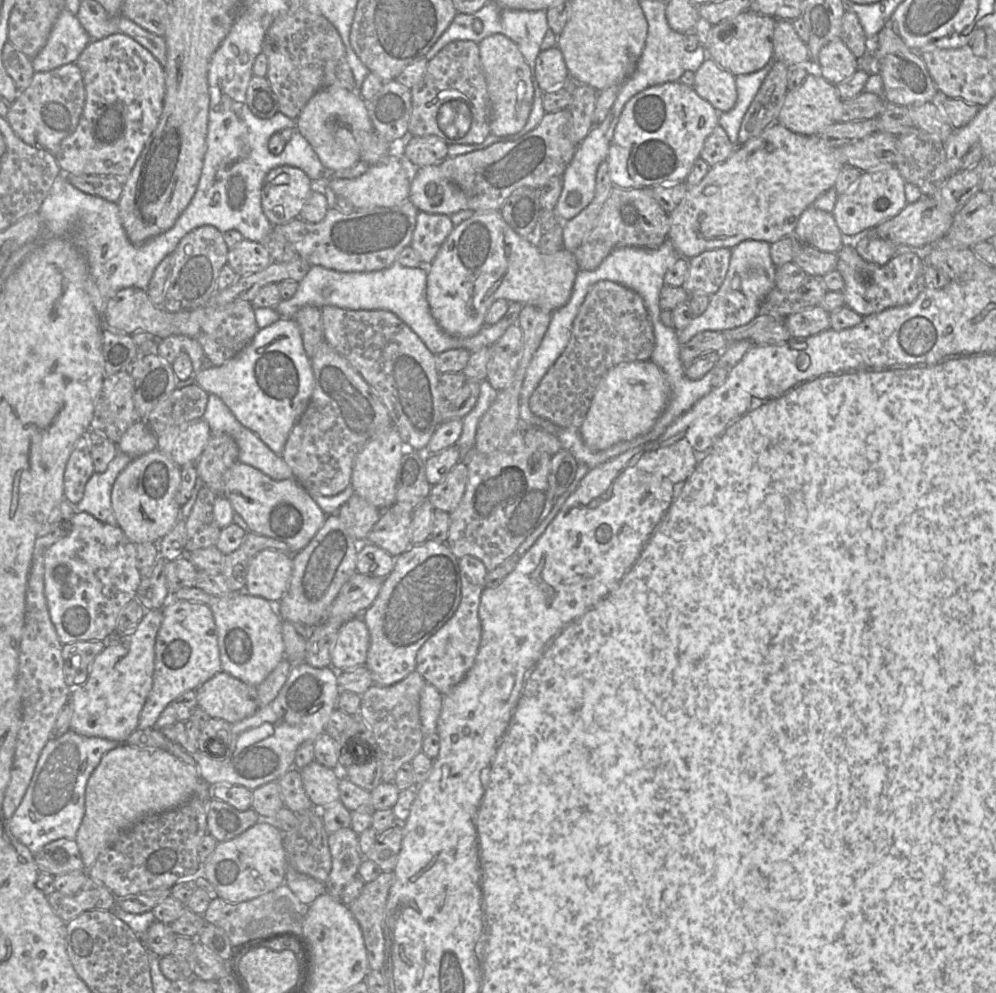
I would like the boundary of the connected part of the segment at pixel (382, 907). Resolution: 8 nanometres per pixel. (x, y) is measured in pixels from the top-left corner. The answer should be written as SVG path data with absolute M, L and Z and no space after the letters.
M382 871L375 880L365 883L360 895L349 905L361 928L371 970L383 970L386 966L384 918L393 882L394 872Z

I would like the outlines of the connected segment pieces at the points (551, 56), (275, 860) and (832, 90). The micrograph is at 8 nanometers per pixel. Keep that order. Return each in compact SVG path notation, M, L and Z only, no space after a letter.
M558 46L540 51L535 62L535 76L542 92L548 92L561 85L569 72Z
M264 822L256 823L231 840L218 842L213 854L202 866L202 875L215 887L219 898L230 903L249 901L275 890L285 883L286 873L287 858L283 846L282 831Z
M811 70L799 88L787 91L777 122L788 130L803 135L816 136L826 127L838 122L842 99L836 85L825 80L817 70Z

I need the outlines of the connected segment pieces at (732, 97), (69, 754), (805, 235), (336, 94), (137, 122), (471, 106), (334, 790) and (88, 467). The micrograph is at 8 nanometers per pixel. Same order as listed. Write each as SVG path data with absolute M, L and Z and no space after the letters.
M706 57L695 71L693 88L719 113L727 112L734 107L737 100L735 77L712 58Z
M68 730L56 739L49 739L38 759L33 777L27 791L13 816L8 820L10 832L35 856L45 845L66 838L75 840L85 814L85 790L88 779L110 750L125 742L101 737L88 737Z
M812 205L799 216L793 235L803 244L822 252L834 253L839 251L846 239L832 214Z
M336 85L323 88L312 96L296 119L296 130L310 143L329 173L356 165L360 161L362 138L375 131L366 101L359 92Z
M121 33L100 40L91 40L75 64L82 73L86 100L75 131L62 140L58 152L54 154L57 163L62 174L109 175L126 178L161 117L166 90L164 68L147 49Z
M457 40L445 45L427 63L423 78L410 89L409 136L440 137L448 145L481 144L490 135L491 104L478 44Z
M314 760L300 769L304 789L314 807L324 808L340 800L339 770L330 769Z
M87 436L76 443L64 471L64 499L76 505L83 497L87 481L94 473Z

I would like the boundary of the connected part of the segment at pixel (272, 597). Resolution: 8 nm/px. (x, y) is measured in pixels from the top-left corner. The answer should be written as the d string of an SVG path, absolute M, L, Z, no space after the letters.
M263 550L250 562L245 591L267 601L281 601L292 575L292 553Z

